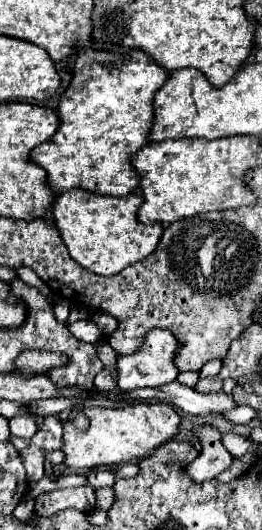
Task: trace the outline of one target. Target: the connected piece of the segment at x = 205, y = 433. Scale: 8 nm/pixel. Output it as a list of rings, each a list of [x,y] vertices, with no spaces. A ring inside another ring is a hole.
[[[203,427],[197,431],[201,439],[201,453],[199,457],[187,465],[187,477],[193,483],[203,483],[215,479],[221,471],[227,471],[233,463],[233,457],[221,445],[221,433],[213,427]]]

